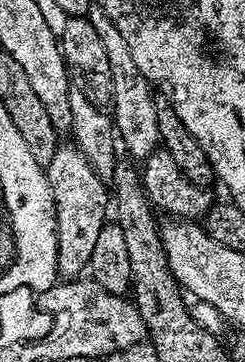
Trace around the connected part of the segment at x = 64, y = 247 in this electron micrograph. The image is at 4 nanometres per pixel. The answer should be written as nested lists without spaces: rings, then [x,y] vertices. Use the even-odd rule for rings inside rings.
[[[75,145],[57,146],[54,161],[46,169],[48,183],[52,186],[52,196],[56,206],[56,236],[58,237],[59,278],[71,281],[85,274],[90,257],[94,257],[94,244],[98,233],[110,219],[110,187],[105,180],[94,173],[90,161]]]

